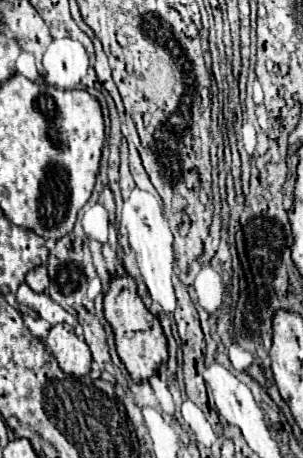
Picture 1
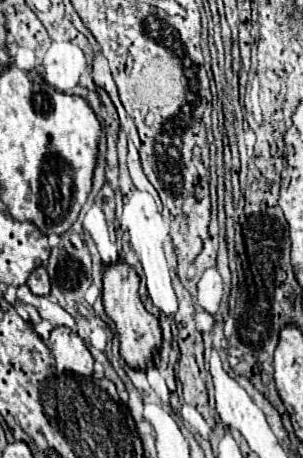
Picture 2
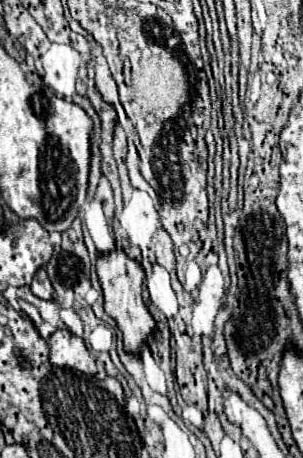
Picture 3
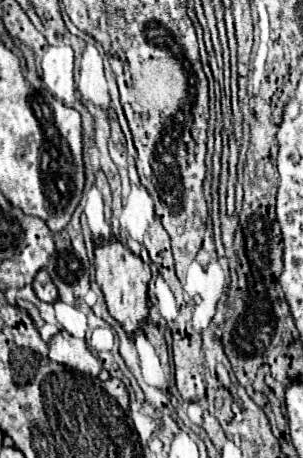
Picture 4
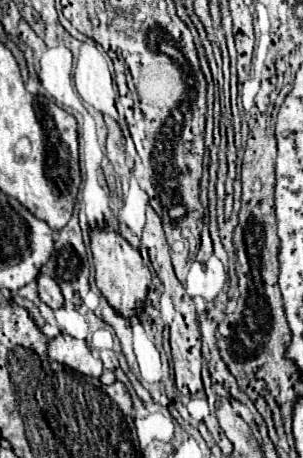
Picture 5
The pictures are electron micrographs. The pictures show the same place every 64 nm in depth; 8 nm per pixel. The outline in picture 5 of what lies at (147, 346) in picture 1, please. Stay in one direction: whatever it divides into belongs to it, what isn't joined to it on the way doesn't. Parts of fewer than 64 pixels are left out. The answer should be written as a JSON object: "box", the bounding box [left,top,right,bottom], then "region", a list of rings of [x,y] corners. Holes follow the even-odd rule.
{"box":[90,228,152,320],"region":[[[96,228],[90,232],[94,268],[96,268],[96,286],[106,296],[108,304],[126,320],[142,312],[142,304],[148,294],[148,286],[152,284],[150,270],[144,266],[142,256],[136,248],[132,248],[118,232]]]}

